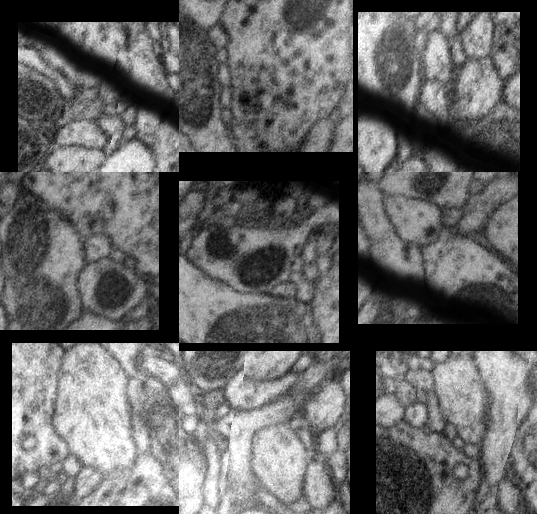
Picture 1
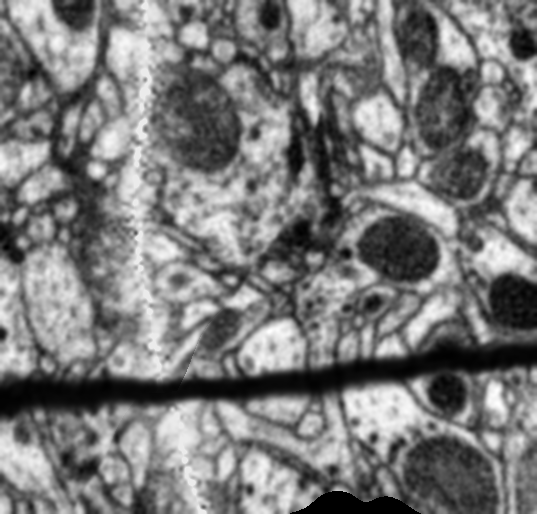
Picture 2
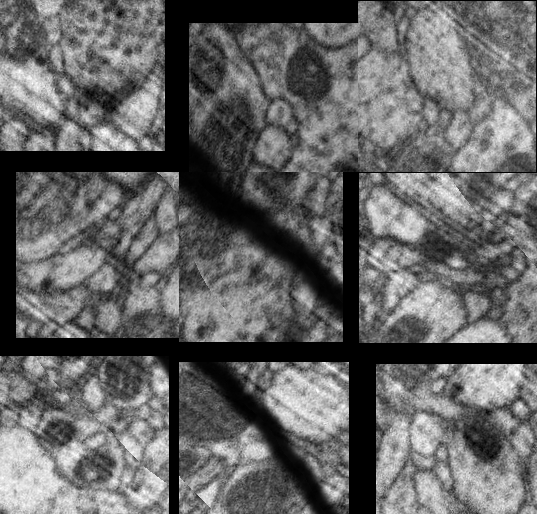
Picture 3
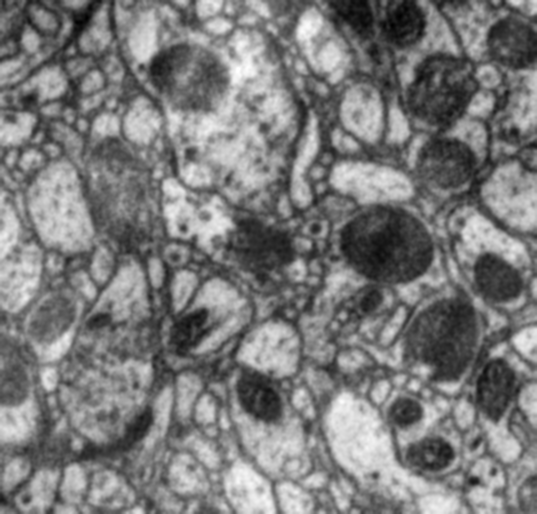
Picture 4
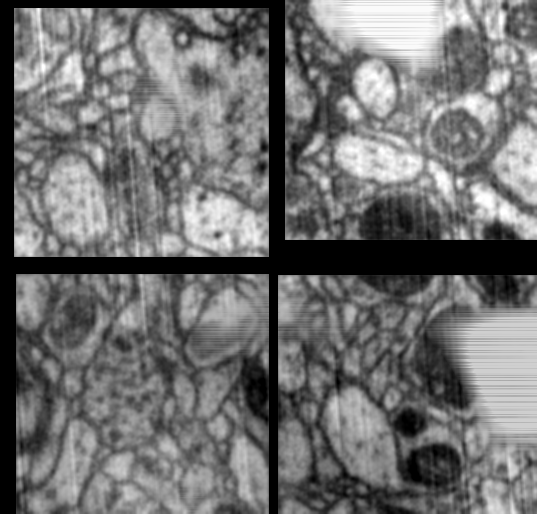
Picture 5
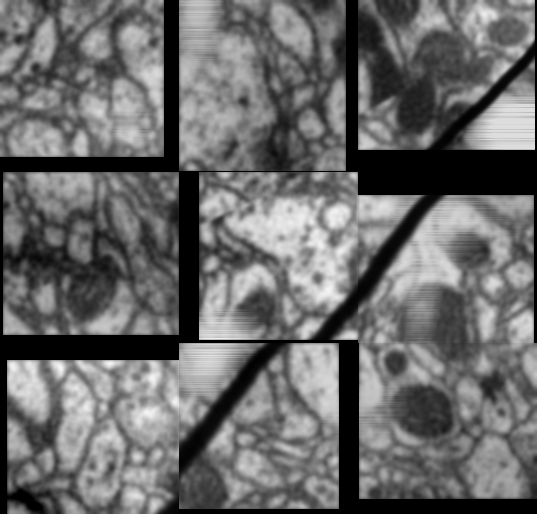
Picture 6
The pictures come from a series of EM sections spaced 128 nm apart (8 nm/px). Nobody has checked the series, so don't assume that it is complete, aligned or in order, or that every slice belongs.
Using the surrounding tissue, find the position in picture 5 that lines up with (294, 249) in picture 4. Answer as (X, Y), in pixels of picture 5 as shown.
(310, 231)

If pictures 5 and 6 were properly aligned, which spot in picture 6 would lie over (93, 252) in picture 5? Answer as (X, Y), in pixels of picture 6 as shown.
(80, 250)

